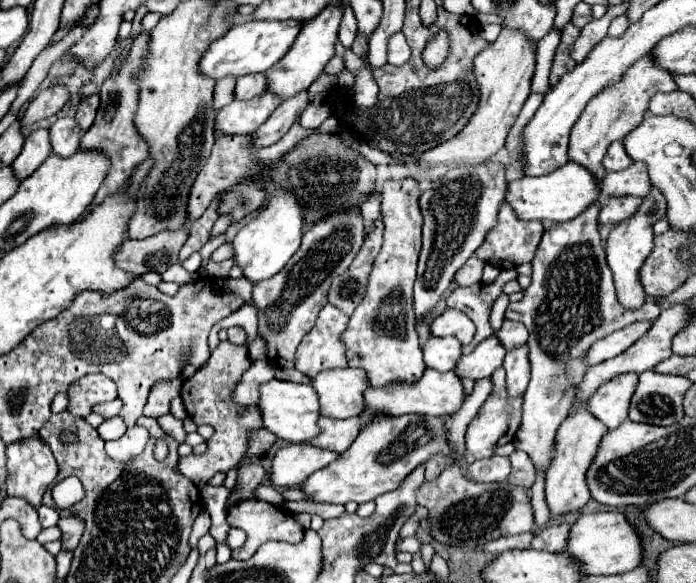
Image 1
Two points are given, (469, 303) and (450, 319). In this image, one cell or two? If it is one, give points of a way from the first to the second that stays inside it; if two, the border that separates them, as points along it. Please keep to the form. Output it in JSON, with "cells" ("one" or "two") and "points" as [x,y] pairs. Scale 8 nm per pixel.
{"cells":"two","points":[[448,307],[461,310],[461,312],[467,314],[476,326],[476,334],[473,341],[470,344],[462,345]]}

